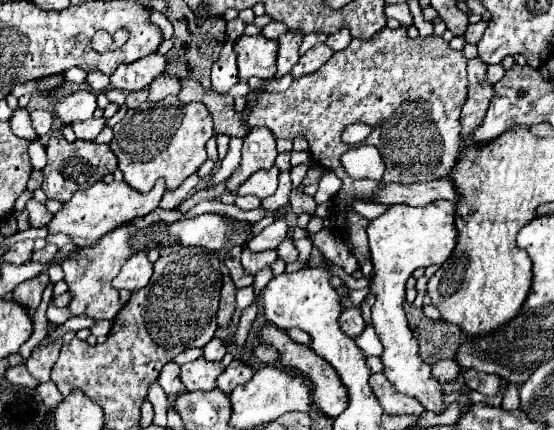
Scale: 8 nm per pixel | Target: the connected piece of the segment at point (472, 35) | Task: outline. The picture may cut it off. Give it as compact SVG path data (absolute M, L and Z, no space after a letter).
M484 20L478 22L478 24L470 24L468 30L466 30L466 34L464 34L464 40L470 42L470 44L478 44L478 40L482 38L486 26L488 26L488 22L484 22Z

